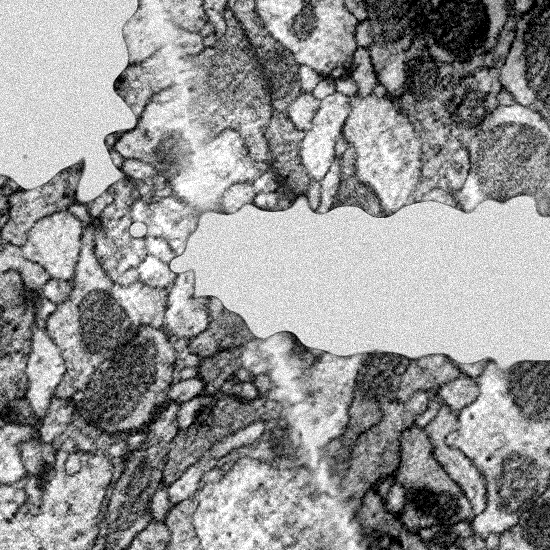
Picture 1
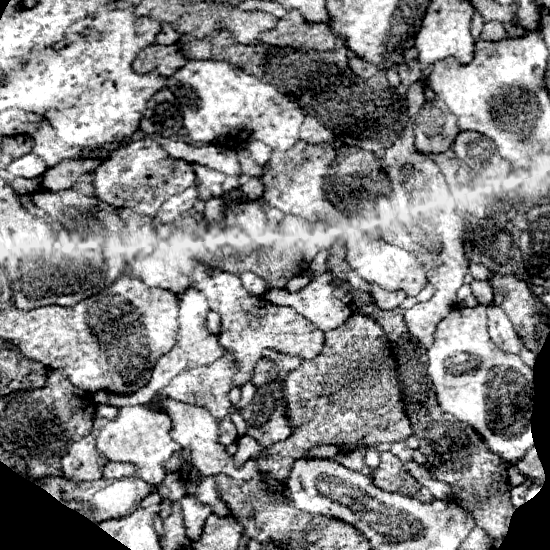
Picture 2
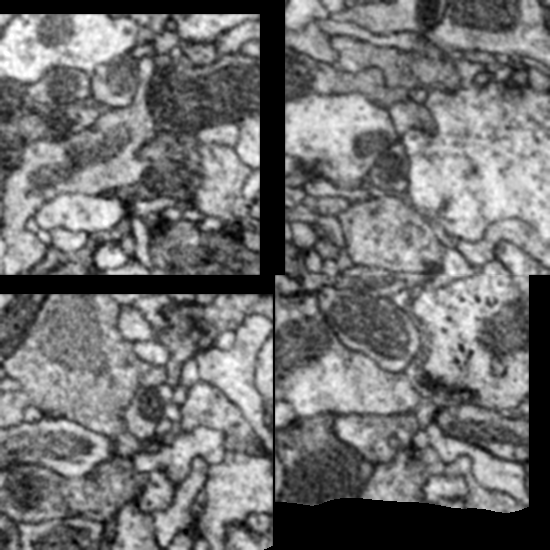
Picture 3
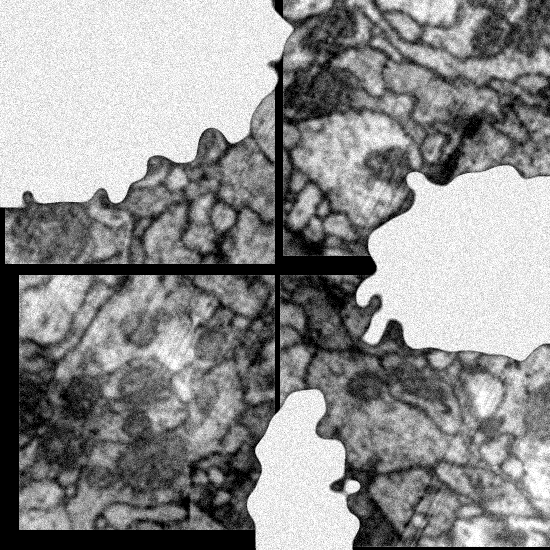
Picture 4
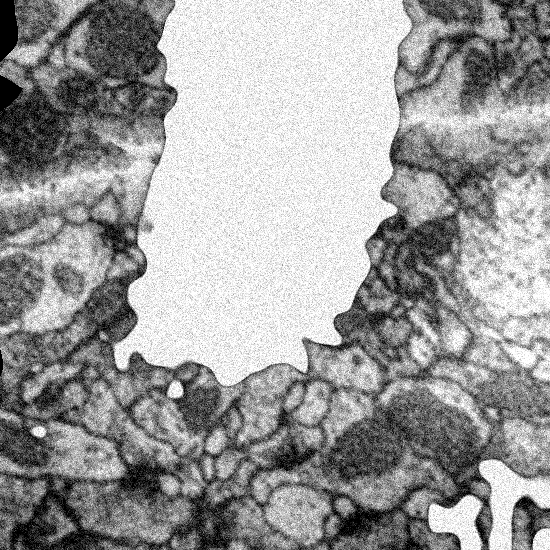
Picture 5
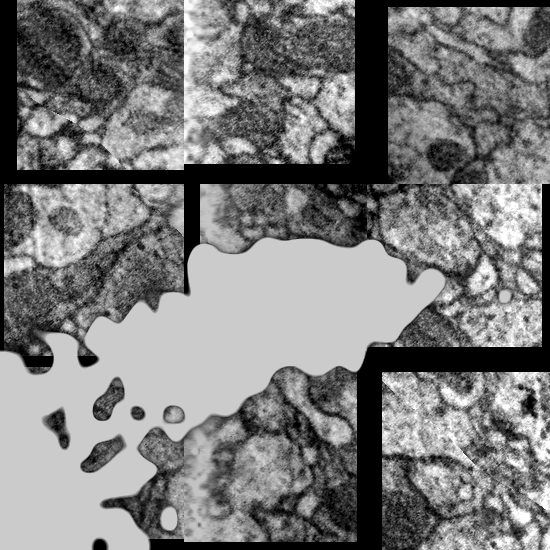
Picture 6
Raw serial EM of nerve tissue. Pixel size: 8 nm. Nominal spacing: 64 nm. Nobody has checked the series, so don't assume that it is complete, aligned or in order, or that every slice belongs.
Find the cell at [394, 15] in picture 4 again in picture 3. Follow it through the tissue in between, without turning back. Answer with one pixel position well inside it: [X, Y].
[332, 1]

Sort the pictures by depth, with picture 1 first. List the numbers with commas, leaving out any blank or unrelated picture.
1, 5, 2, 3, 6, 4

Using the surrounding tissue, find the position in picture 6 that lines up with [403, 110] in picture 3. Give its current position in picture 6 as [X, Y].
[491, 132]

